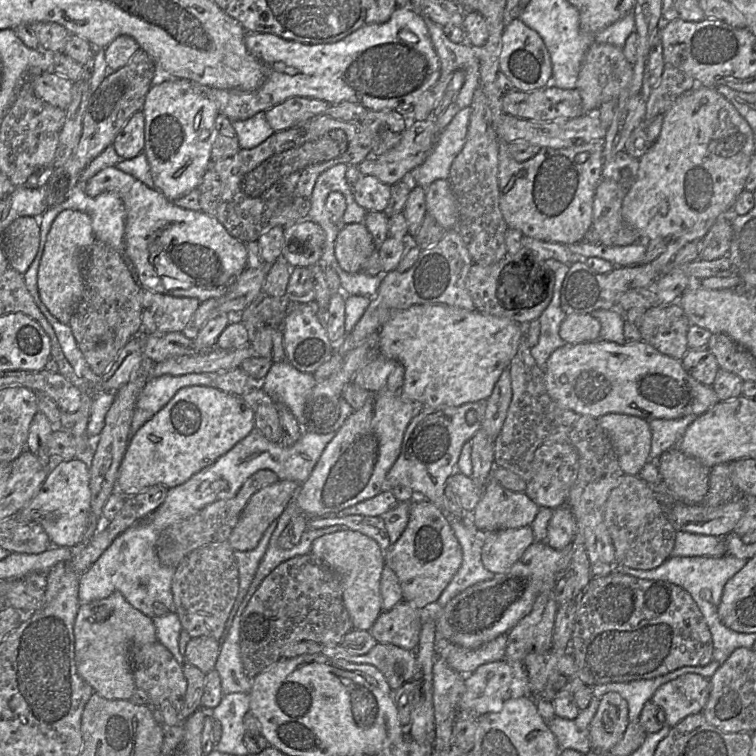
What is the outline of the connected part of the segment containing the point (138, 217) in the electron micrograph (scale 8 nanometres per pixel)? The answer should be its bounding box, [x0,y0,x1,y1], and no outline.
[84,166,247,303]

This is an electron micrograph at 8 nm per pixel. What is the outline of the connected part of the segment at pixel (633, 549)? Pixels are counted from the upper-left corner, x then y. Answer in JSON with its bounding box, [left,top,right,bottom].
[604,475,677,570]

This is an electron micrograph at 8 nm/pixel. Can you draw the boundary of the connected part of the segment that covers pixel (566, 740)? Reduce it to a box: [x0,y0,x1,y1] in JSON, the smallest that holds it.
[547,695,600,755]

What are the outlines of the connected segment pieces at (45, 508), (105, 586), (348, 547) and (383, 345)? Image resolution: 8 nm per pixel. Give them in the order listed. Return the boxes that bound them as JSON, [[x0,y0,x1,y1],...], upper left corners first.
[[15,460,91,548],[80,429,335,667],[311,529,385,631],[379,304,525,406]]

